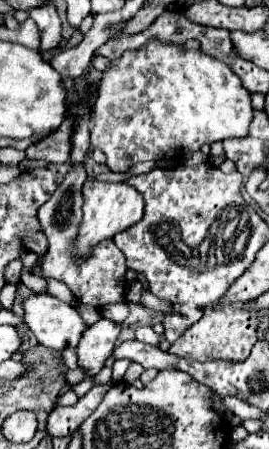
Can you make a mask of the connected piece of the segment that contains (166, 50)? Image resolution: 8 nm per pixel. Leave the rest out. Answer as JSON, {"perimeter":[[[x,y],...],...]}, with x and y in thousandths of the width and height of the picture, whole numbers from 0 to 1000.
{"perimeter":[[[558,87],[543,100],[528,100],[528,109],[476,109],[461,122],[446,122],[439,131],[409,136],[409,149],[394,149],[372,167],[364,180],[364,198],[357,198],[357,220],[349,220],[349,243],[342,243],[342,327],[364,327],[387,336],[394,345],[394,367],[409,372],[409,381],[431,385],[461,385],[476,381],[491,367],[520,363],[520,359],[595,359],[595,354],[625,354],[647,345],[677,345],[699,336],[736,336],[758,318],[796,318],[796,314],[833,314],[840,305],[907,305],[922,296],[922,278],[937,269],[937,234],[929,234],[929,207],[914,207],[907,189],[885,180],[885,167],[862,163],[862,154],[810,136],[803,127],[781,127],[766,118],[751,118],[751,109],[691,109],[684,100],[647,100],[632,91],[587,91],[587,87]]]}

